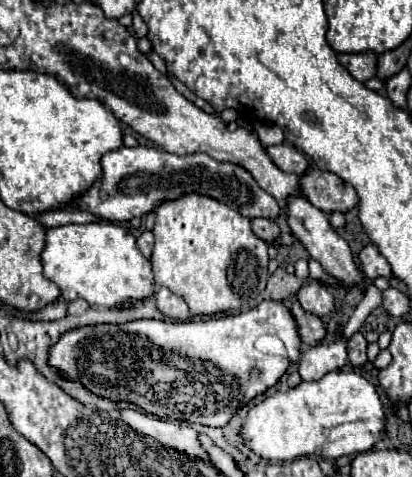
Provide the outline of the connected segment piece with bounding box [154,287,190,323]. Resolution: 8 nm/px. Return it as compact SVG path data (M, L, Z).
M158 289L158 293L154 295L156 297L156 307L160 309L160 313L172 321L186 321L190 319L190 311L184 303L184 299L180 299L178 295L170 293L168 289Z

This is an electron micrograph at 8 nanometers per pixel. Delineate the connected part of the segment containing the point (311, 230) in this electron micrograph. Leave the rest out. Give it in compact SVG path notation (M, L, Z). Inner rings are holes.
M290 195L286 199L286 223L290 225L294 237L306 247L306 251L310 253L312 259L320 261L320 265L330 273L336 275L336 279L340 279L346 287L358 285L358 281L362 281L362 275L352 259L352 251L348 247L348 243L336 233L336 229L330 225L328 217L324 211L320 211L318 207L314 207L308 199L304 199L302 195Z

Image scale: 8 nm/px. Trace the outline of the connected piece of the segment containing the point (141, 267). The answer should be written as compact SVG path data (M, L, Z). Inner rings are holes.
M114 223L60 225L46 229L46 243L40 253L44 277L54 281L66 301L86 299L90 305L116 307L122 301L140 303L154 293L152 265L136 247L134 235Z

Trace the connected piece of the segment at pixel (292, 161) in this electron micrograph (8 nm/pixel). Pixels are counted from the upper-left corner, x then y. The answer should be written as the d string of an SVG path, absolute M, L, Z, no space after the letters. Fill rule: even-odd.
M288 143L266 147L266 153L268 153L268 157L272 159L272 163L274 163L276 167L280 167L284 173L302 175L302 173L308 169L306 157L304 157L296 147L292 147L292 145L288 145Z

